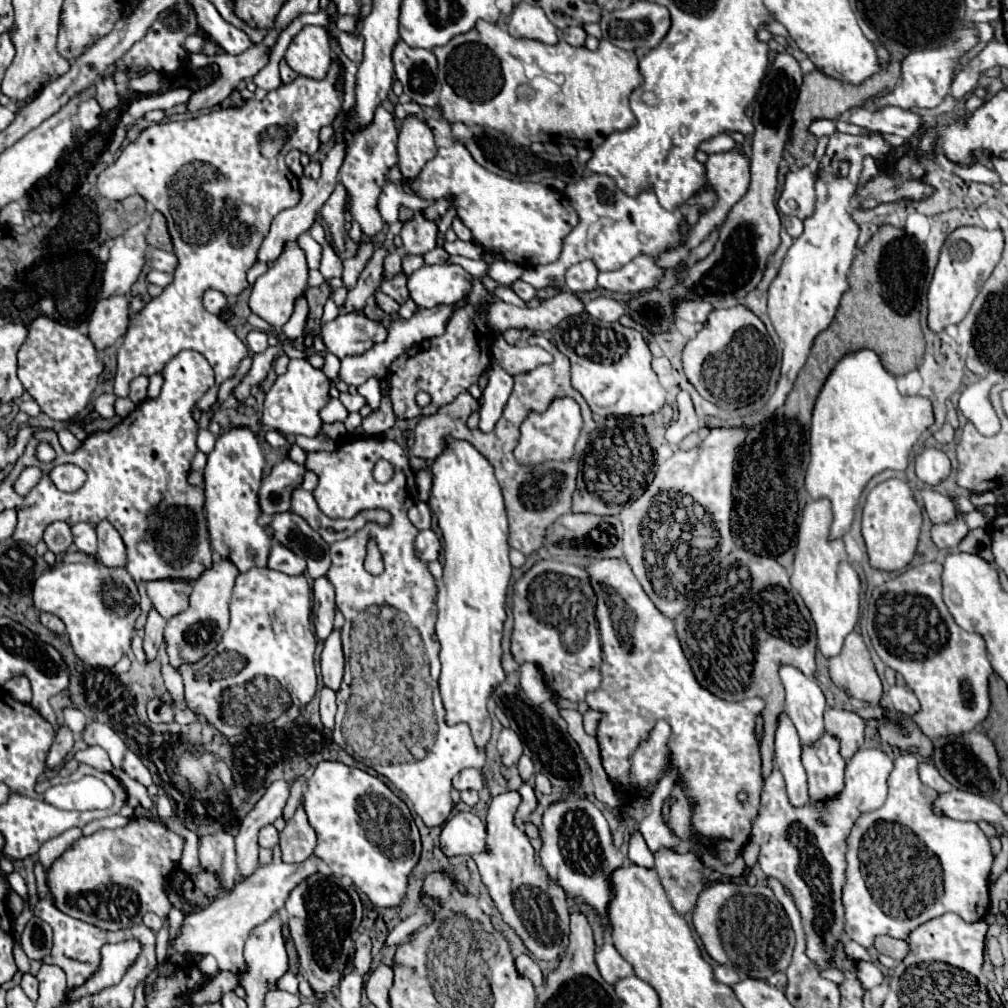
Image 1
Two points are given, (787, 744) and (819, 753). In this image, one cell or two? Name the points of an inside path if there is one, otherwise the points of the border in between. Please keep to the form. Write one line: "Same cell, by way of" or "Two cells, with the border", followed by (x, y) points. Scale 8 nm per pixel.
Two cells, with the border (801, 745), (801, 761), (804, 765), (807, 774), (809, 799)

